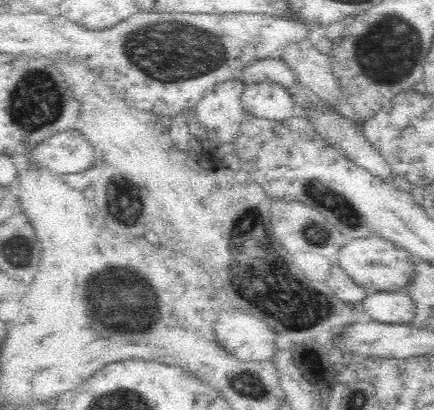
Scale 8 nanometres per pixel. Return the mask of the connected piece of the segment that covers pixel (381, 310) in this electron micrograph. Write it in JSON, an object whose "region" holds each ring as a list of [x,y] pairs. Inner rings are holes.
{"region":[[[404,290],[367,292],[361,302],[364,319],[390,325],[410,324],[415,317],[415,307]]]}

